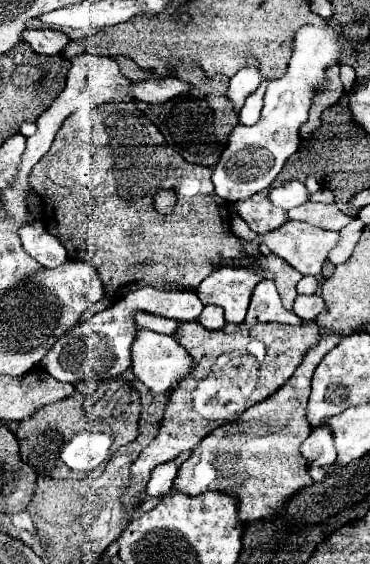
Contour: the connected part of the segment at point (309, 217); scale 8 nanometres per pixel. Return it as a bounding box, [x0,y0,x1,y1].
[288,202,354,230]

